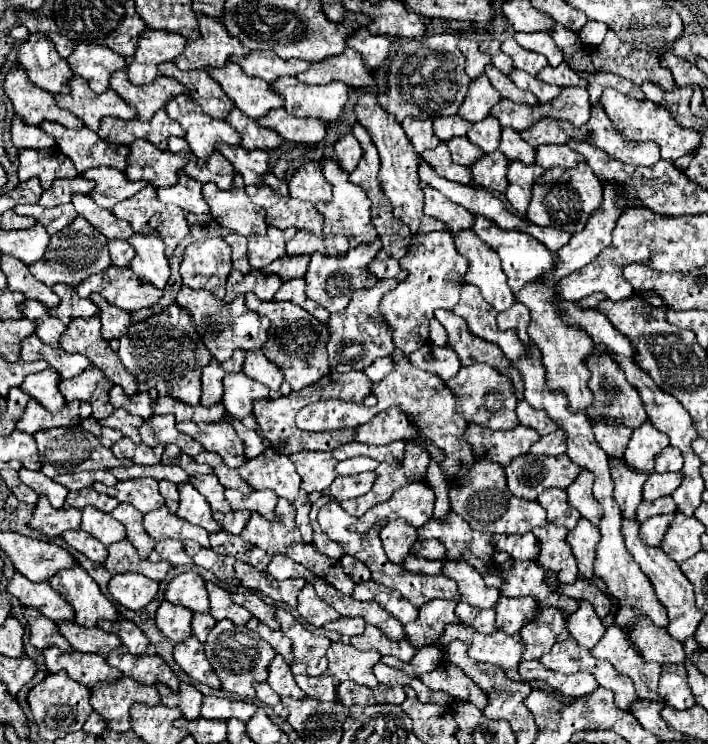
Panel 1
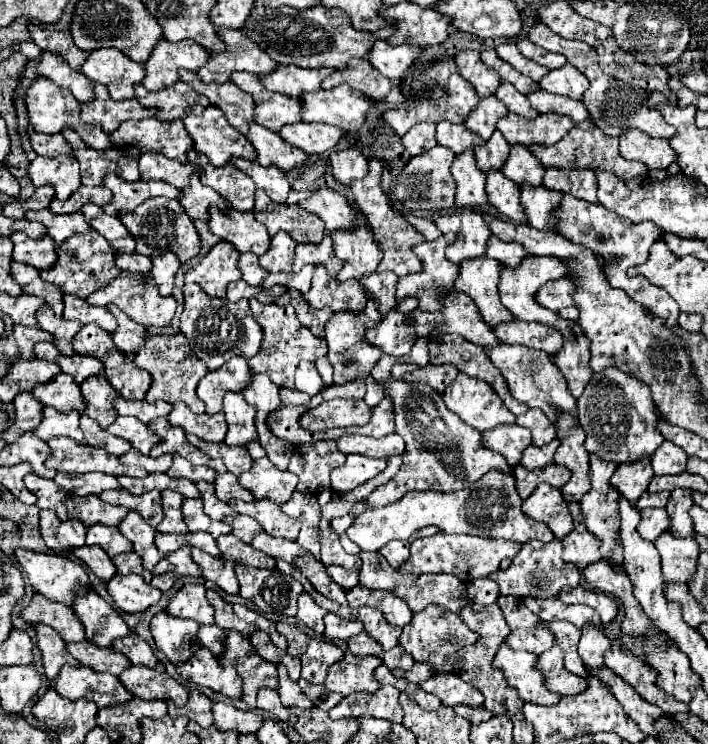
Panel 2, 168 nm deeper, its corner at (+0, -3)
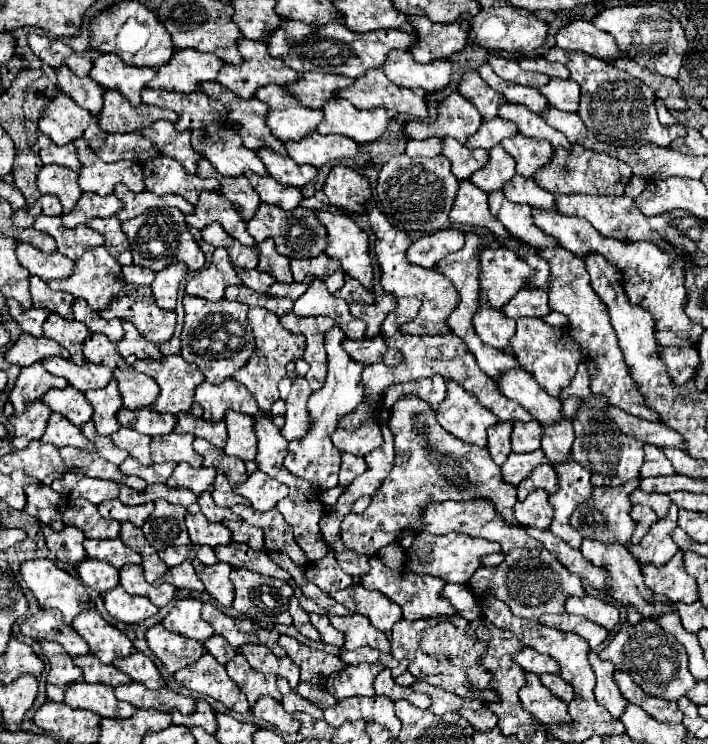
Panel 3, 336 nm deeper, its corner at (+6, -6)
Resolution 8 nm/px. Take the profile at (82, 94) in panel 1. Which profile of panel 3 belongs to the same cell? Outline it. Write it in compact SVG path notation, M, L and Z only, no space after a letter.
M115 90L105 92L105 106L99 114L99 124L105 132L135 132L141 128L151 126L157 120L177 120L177 114L169 108L159 106L147 106L141 104L139 108L133 108L127 98L123 98Z

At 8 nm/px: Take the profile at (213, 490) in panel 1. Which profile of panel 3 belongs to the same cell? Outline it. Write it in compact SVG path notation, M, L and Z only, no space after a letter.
M201 494L201 496L199 496L199 506L201 506L201 512L207 516L209 522L223 522L223 520L229 520L229 518L233 516L231 510L219 508L219 506L213 502L211 494Z

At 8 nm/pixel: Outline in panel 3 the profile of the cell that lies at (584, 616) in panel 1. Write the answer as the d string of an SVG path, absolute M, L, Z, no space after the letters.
M589 652L589 662L591 668L597 676L597 686L595 686L595 698L601 706L605 706L609 710L609 714L619 720L619 716L625 712L625 698L619 692L619 686L613 678L613 666L609 666L609 662L601 662L601 658L595 652Z

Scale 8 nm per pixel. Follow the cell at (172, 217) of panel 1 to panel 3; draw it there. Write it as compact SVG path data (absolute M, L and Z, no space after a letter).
M165 208L165 210L145 210L141 216L133 220L123 222L123 230L129 238L131 252L133 252L133 264L141 264L153 272L159 272L167 268L173 262L185 262L191 270L201 270L205 266L205 256L193 236L189 234L189 226L185 222L185 216L179 210Z

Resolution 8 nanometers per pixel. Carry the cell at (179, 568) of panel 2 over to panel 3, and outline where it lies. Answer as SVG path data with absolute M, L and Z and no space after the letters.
M185 560L183 564L175 566L175 568L169 568L165 578L157 580L157 584L163 584L163 582L169 582L177 588L187 588L187 590L197 590L197 592L203 592L205 586L203 582L199 580L199 576L195 574L195 568L191 566L191 560Z

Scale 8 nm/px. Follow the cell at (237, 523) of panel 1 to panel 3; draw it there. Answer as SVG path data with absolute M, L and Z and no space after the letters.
M243 520L225 522L225 526L233 532L233 542L243 542L247 546L253 546L253 550L263 550L263 530L259 526L247 524Z

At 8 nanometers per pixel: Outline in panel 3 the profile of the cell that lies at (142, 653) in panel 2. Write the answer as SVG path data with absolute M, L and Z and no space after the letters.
M137 650L129 658L117 658L117 662L113 662L113 666L119 668L121 672L125 672L133 682L143 684L149 690L159 690L163 686L161 674L155 668L155 664Z

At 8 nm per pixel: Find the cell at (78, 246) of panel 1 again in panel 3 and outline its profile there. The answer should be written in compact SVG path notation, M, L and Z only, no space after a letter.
M99 246L97 250L85 250L81 262L75 262L69 280L51 284L55 284L55 290L85 298L93 310L105 310L125 286L125 280L119 262L105 250L105 246Z

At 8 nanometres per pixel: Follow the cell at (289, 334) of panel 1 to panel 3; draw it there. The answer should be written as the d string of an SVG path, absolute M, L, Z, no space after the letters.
M249 308L249 324L253 328L255 334L255 342L257 342L257 350L251 356L251 360L237 370L237 374L233 374L233 380L241 382L257 400L259 408L269 414L273 402L279 400L279 390L277 384L279 380L287 374L285 366L293 360L299 360L305 352L305 336L303 334L293 334L289 330L285 330L279 322L279 318L275 314L269 314L269 310L265 308Z

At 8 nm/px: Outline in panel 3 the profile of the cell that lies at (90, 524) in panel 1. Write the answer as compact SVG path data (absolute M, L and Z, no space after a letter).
M119 538L105 540L105 542L85 540L85 550L87 550L89 558L107 562L107 564L115 566L117 570L123 568L125 564L141 564L141 556L137 552L133 552L131 548L127 548Z

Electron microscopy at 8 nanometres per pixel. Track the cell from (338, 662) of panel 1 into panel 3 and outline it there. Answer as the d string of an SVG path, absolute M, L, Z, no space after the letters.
M379 662L373 666L347 666L345 670L331 674L325 682L325 690L335 696L335 700L343 700L349 696L375 696L373 680L383 670Z

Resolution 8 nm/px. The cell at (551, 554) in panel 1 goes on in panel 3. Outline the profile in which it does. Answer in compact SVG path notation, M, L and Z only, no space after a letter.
M517 548L511 550L499 566L479 566L477 572L467 580L467 588L473 596L485 598L495 596L509 604L511 612L519 618L539 622L543 614L563 614L565 600L571 596L585 596L585 588L581 578L571 574L549 550L541 548Z

